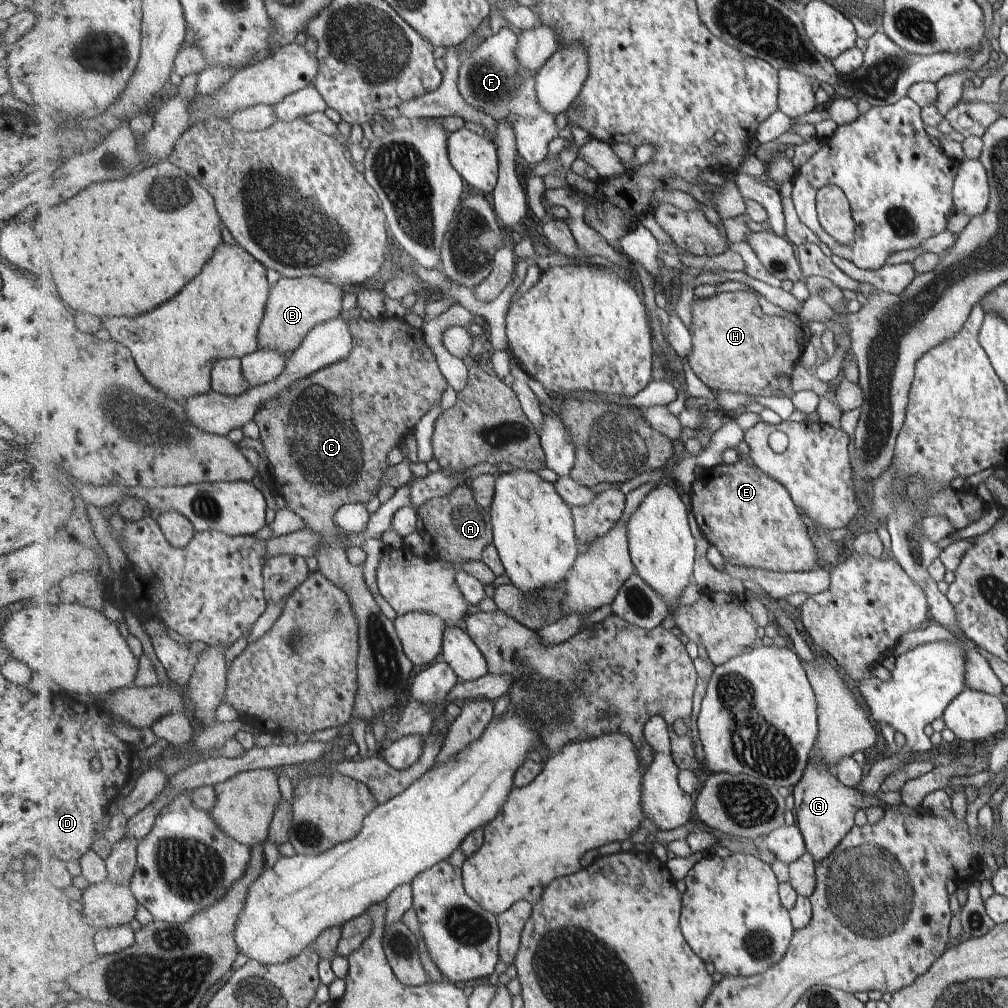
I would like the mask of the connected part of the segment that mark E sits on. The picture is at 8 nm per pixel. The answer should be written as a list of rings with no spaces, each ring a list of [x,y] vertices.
[[[742,454],[741,460],[735,464],[723,462],[704,470],[693,483],[690,498],[694,515],[706,540],[722,552],[727,562],[744,566],[750,572],[758,568],[776,573],[813,571],[817,568],[817,549],[789,489],[757,467],[751,456]]]

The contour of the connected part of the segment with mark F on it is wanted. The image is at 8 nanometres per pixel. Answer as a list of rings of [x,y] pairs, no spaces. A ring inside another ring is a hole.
[[[504,26],[498,33],[485,39],[484,43],[479,45],[470,57],[463,59],[462,63],[460,63],[458,87],[461,96],[464,96],[465,102],[469,106],[488,113],[495,119],[496,123],[502,124],[502,118],[507,118],[511,126],[513,126],[518,154],[529,164],[539,164],[539,162],[543,162],[545,157],[547,157],[549,142],[559,136],[559,128],[557,128],[555,114],[546,111],[538,99],[538,92],[536,91],[537,74],[523,67],[518,59],[518,44],[518,36],[507,26]]]

